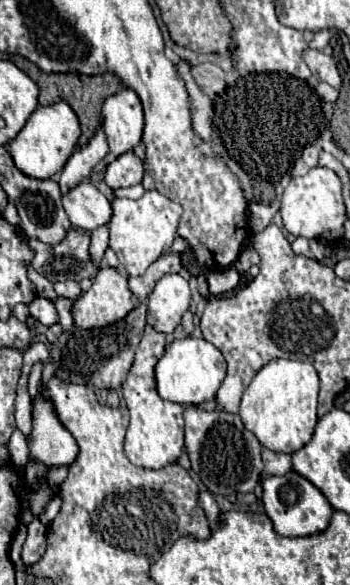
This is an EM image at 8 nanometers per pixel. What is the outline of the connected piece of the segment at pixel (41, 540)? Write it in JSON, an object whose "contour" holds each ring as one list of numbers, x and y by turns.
{"contour":[[35,515,33,521,27,525,27,541,23,545,23,563,25,565,33,565,37,563,43,553,45,553,45,525,39,521,39,517]]}

